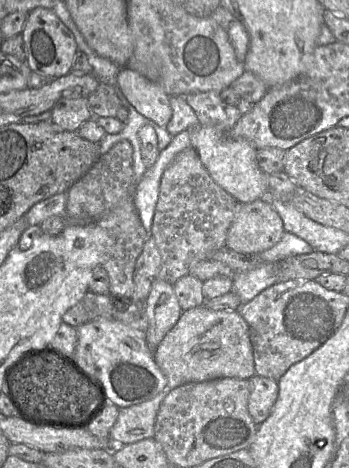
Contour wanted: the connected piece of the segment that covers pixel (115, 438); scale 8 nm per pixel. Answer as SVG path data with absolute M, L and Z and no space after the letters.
M164 390L150 400L119 408L117 421L110 430L112 447L153 438L156 417L167 395L168 390Z

